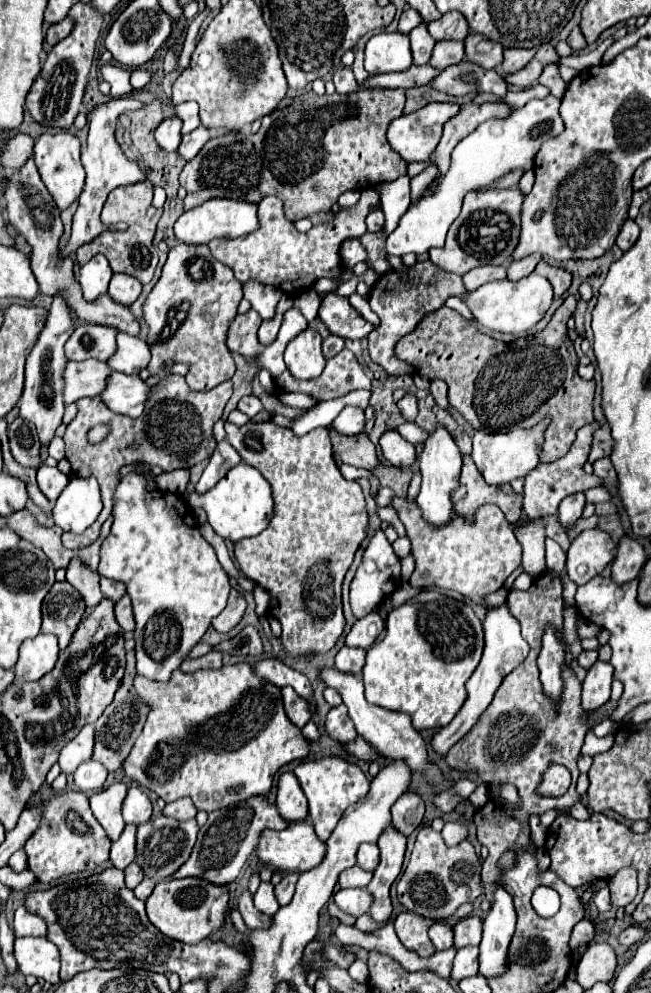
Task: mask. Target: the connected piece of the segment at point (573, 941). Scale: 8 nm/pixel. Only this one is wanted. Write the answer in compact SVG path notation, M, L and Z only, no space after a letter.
M582 919L582 921L578 921L576 925L574 925L574 931L572 931L569 945L570 949L572 949L572 967L576 967L578 964L580 958L576 956L578 945L588 945L592 939L594 939L594 925L592 925L592 921L589 921L588 919Z

